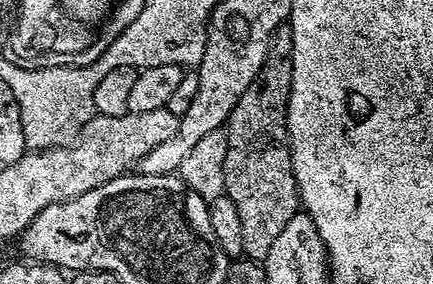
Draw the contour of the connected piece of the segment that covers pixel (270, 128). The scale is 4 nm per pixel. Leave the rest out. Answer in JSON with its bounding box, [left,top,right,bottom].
[224,24,300,263]

